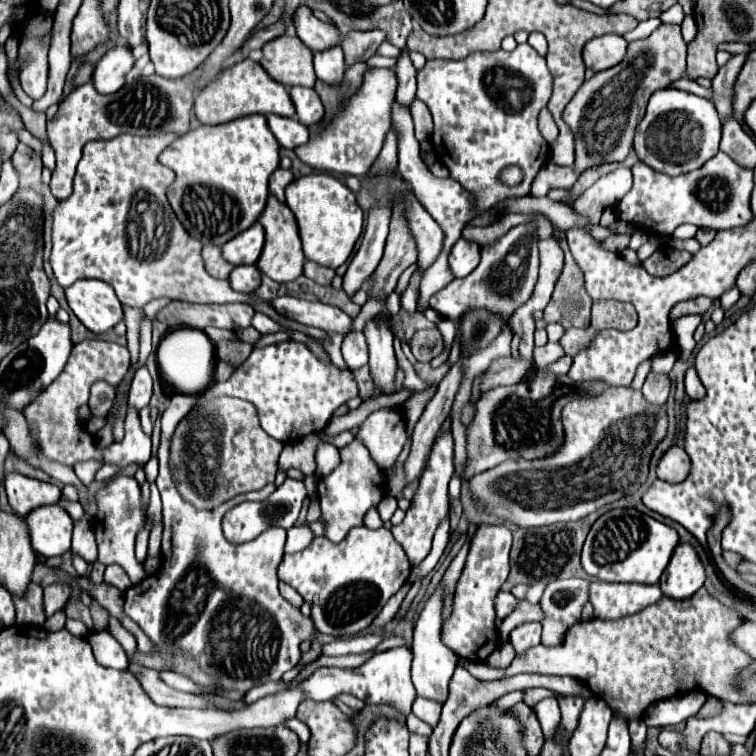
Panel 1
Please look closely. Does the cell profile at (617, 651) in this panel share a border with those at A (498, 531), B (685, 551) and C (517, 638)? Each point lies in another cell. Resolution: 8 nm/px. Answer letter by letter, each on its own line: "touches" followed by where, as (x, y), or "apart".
A: touches (471, 660)
B: touches (684, 598)
C: touches (527, 649)

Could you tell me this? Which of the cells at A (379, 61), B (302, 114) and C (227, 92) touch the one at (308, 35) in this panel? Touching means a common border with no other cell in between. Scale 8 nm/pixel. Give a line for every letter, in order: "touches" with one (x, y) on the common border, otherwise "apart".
A: apart
B: apart
C: apart

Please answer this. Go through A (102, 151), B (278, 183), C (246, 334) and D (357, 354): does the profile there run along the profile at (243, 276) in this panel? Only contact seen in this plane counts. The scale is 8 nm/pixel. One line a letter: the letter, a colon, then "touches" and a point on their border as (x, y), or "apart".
A: touches (239, 291)
B: apart
C: apart
D: apart

